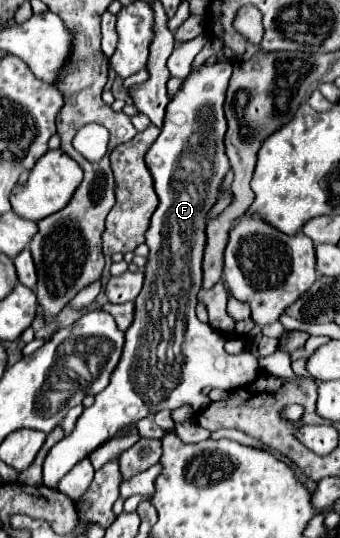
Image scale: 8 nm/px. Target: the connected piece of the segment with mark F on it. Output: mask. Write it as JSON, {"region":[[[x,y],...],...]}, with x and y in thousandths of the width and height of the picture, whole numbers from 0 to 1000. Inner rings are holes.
{"region":[[[635,115],[624,123],[594,119],[588,130],[571,130],[541,149],[529,171],[512,175],[488,201],[488,219],[471,253],[447,268],[429,286],[435,316],[453,331],[453,349],[471,368],[471,379],[441,409],[441,424],[429,435],[429,454],[441,457],[441,476],[429,491],[429,520],[424,535],[394,558],[400,591],[388,606],[371,613],[371,639],[353,677],[341,680],[324,714],[282,732],[282,743],[265,758],[247,758],[241,773],[224,784],[212,807],[188,810],[171,825],[153,829],[129,855],[129,885],[124,900],[141,907],[171,907],[171,896],[271,836],[282,836],[312,818],[335,814],[359,792],[400,788],[406,781],[447,773],[471,762],[512,762],[535,751],[559,751],[571,766],[612,755],[612,736],[594,732],[600,721],[653,721],[688,725],[741,710],[759,695],[759,669],[735,654],[712,654],[700,662],[671,658],[659,651],[659,625],[641,621],[618,602],[600,602],[576,591],[576,546],[594,532],[594,468],[600,468],[600,424],[606,398],[635,375],[641,346],[659,335],[676,305],[659,286],[659,249],[665,249],[665,219],[659,219],[659,175],[671,164],[671,145],[682,141],[676,115]]]}

